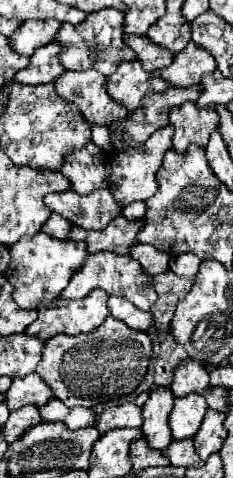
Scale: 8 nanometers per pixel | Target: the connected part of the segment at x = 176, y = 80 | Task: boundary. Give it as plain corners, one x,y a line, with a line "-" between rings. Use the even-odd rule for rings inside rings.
189,41
187,49
183,49
179,55
175,55
173,63
167,69
157,71
153,75
165,79
171,87
191,87
191,85
199,83
203,73
211,73
215,69
217,69
217,63
215,63
213,55
207,49

